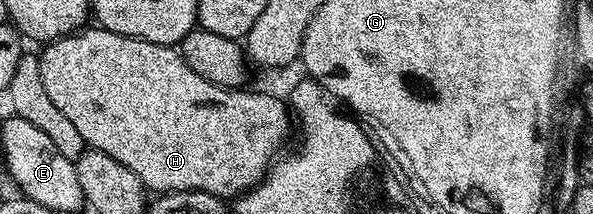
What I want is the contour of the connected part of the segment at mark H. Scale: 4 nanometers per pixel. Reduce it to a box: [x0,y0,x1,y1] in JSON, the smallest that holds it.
[39,26,291,198]

